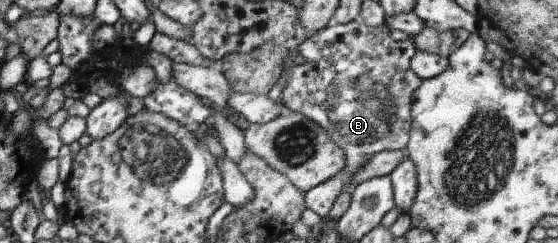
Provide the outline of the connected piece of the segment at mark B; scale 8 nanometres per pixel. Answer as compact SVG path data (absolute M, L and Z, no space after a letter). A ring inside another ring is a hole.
M359 18L355 21L349 22L348 24L337 24L336 26L324 27L320 29L318 32L309 35L297 46L294 48L291 43L288 44L287 47L287 58L285 58L285 62L283 62L283 68L281 68L281 80L285 82L283 84L283 90L281 90L281 94L278 98L281 98L281 102L285 104L286 111L299 112L299 114L303 114L305 118L311 118L312 122L315 122L317 126L321 126L325 132L327 132L327 136L333 140L345 152L345 166L343 166L340 171L340 175L345 182L345 188L347 190L352 189L349 183L349 176L353 174L353 170L359 166L363 166L375 152L380 152L381 150L402 150L405 146L407 146L408 133L410 128L410 107L411 107L411 94L415 93L415 88L421 85L421 79L419 79L415 74L411 71L409 66L409 60L411 60L411 56L415 54L414 45L412 44L411 39L406 39L403 41L395 42L395 40L391 40L391 36L389 36L390 29L386 26L377 26L377 28L370 28L362 23ZM295 54L299 54L301 56L301 64L299 66L295 66L291 60L293 60L293 56Z

